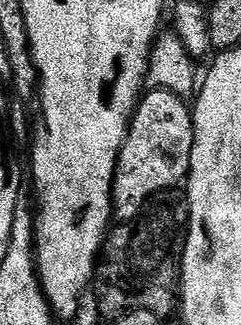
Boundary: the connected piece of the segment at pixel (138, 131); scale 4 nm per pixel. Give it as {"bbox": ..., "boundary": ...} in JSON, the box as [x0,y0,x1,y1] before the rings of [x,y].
{"bbox":[111,89,195,222],"boundary":[[[155,89],[144,92],[138,109],[131,117],[131,129],[127,132],[125,143],[121,147],[119,162],[115,164],[115,185],[111,189],[113,217],[116,222],[134,221],[144,212],[152,199],[182,186],[191,172],[193,139],[195,138],[195,119],[193,109],[187,105],[180,94],[168,89]]]}

